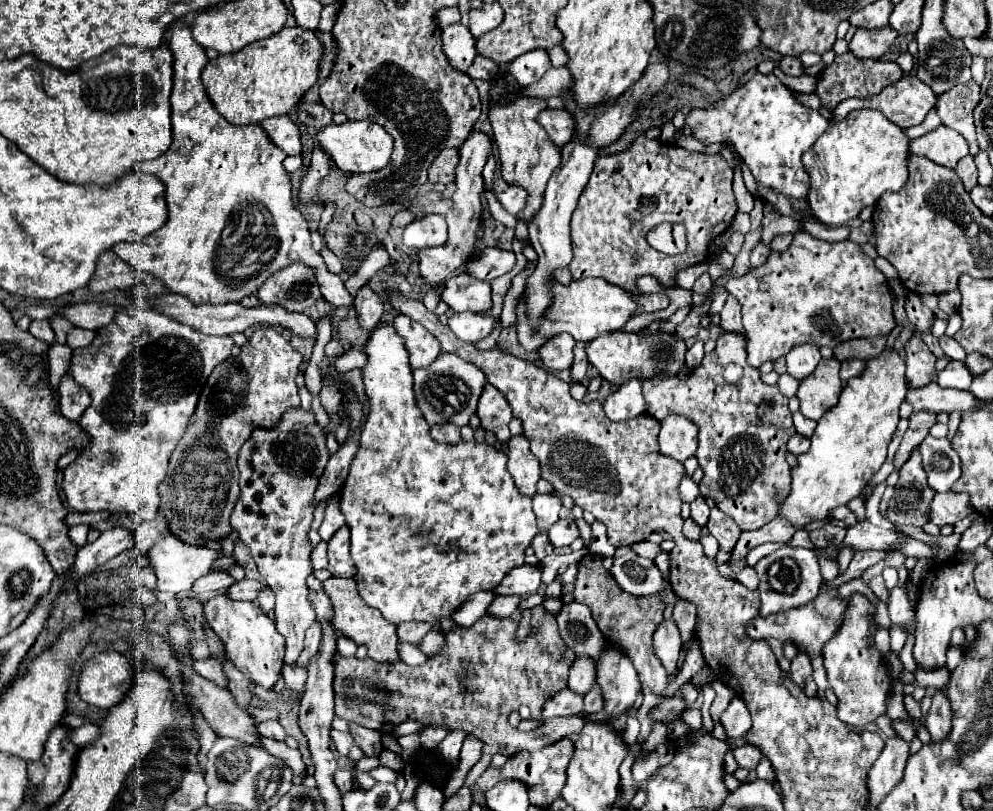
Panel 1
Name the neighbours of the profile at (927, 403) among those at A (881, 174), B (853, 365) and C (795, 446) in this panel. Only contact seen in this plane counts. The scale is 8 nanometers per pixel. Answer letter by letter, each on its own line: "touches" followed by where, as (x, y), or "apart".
A: apart
B: apart
C: apart

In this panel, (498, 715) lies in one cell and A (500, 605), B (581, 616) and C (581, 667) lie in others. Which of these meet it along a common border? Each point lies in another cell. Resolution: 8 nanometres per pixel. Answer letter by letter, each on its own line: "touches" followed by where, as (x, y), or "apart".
A: touches (502, 618)
B: touches (562, 638)
C: touches (568, 671)

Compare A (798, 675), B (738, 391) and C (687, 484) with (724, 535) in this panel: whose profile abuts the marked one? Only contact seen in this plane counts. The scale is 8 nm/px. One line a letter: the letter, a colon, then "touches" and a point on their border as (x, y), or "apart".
A: apart
B: touches (729, 516)
C: apart

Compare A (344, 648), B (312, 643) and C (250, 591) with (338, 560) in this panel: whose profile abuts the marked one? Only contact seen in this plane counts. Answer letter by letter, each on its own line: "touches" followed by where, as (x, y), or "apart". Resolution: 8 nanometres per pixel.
A: apart
B: apart
C: apart

